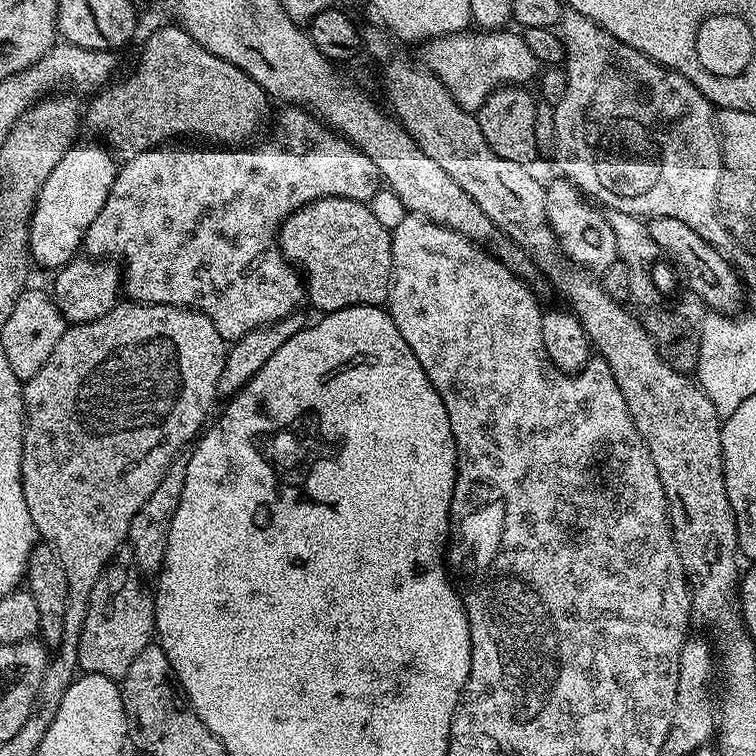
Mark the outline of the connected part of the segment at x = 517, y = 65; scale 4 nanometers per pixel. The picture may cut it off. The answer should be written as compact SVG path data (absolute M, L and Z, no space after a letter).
M465 30L455 32L449 36L439 36L433 40L427 41L423 45L424 57L423 63L433 70L442 71L442 79L446 90L459 104L470 113L477 113L480 107L486 102L486 98L492 95L498 88L505 86L528 86L539 77L542 71L542 65L538 58L534 58L534 53L530 46L526 46L523 35L519 31L508 32L509 30Z

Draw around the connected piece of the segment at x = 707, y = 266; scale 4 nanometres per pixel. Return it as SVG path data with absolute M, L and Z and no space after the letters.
M654 216L647 221L647 225L661 253L665 257L676 256L681 270L688 275L689 286L696 291L698 299L705 300L709 304L707 307L711 311L725 314L736 314L741 311L740 300L742 304L746 292L736 269L732 267L727 256L723 256L710 242L698 238L698 234L694 234L694 230L686 226L686 222L678 222L678 218Z

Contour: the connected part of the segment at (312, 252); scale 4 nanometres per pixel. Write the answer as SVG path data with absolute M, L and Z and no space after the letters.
M337 196L315 200L286 217L280 226L278 243L285 260L302 270L307 303L312 303L317 313L337 312L359 304L380 306L387 301L392 288L392 233L378 222L378 218L374 218L371 207L365 201Z

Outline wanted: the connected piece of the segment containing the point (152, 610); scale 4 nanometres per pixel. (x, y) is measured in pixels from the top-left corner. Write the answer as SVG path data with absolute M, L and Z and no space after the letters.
M113 562L104 569L104 573L94 582L94 590L88 595L86 620L82 626L82 636L78 638L79 671L90 675L104 675L106 678L123 681L126 670L134 663L134 658L146 650L146 646L153 643L156 631L156 606L151 591L144 589L141 573L131 563L119 564Z

